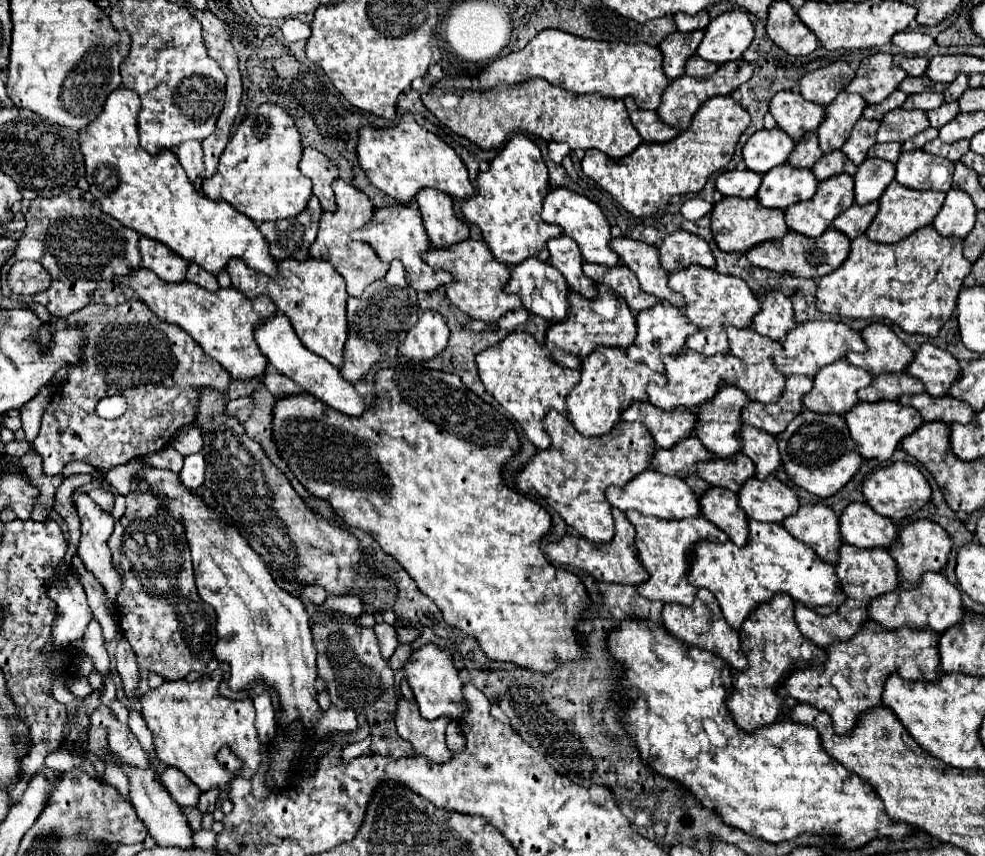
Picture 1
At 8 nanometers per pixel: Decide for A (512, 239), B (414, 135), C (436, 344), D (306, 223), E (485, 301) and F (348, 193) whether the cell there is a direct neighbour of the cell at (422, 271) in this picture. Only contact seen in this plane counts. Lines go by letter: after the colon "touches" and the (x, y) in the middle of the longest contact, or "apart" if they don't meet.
A: apart
B: touches (405, 204)
C: apart
D: apart
E: touches (438, 269)
F: touches (367, 242)

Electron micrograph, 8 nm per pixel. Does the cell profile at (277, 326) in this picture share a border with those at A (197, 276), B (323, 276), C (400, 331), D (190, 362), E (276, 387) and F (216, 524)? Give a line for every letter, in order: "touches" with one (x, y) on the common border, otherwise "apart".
A: apart
B: touches (304, 344)
C: touches (344, 377)
D: apart
E: touches (292, 380)
F: apart

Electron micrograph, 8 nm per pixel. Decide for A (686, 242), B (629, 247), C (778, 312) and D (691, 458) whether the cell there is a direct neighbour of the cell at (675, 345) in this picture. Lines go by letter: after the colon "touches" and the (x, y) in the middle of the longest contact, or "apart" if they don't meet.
A: apart
B: touches (670, 304)
C: apart
D: apart

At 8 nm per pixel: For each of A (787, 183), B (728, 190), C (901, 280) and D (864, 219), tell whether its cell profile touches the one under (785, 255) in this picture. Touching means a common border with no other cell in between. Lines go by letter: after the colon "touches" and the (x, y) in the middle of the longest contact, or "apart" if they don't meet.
A: apart
B: apart
C: touches (840, 265)
D: touches (841, 232)

